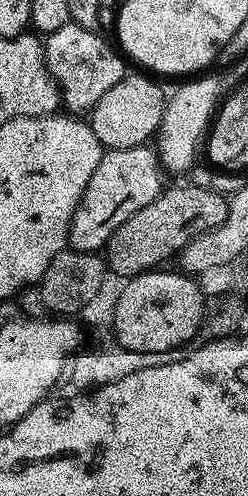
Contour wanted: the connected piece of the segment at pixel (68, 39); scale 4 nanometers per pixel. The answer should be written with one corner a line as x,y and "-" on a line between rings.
70,21
62,25
62,29
47,32
43,40
44,64
48,74
58,84
63,106
69,112
91,112
92,107
98,105
102,93
114,89
114,85
118,85
118,81
125,77
125,56
113,44
112,48
102,36
103,34
87,31

